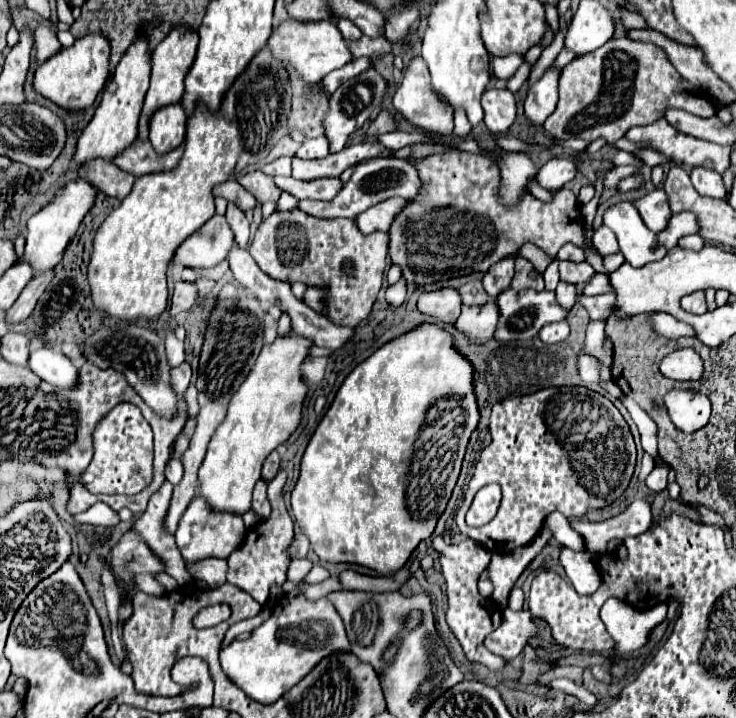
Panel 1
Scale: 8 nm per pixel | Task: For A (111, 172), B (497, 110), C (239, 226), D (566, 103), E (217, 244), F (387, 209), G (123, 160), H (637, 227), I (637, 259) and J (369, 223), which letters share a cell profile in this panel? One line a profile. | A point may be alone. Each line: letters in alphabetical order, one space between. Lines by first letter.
A
B
C
D
E
F J
G
H I

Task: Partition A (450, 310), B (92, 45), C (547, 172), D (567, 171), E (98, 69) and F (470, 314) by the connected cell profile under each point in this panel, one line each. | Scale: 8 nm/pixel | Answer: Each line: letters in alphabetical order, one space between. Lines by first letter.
A
B E
C D
F

